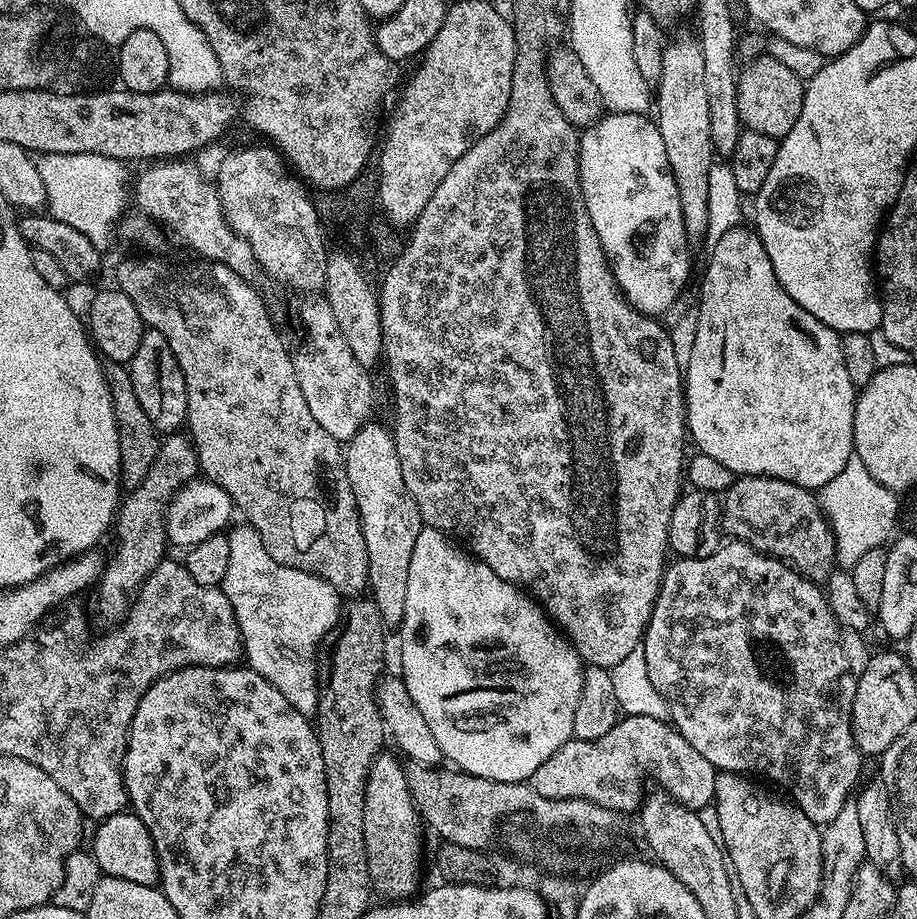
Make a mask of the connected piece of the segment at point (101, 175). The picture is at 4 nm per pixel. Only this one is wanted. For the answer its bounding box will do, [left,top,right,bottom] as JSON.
[38,154,130,250]

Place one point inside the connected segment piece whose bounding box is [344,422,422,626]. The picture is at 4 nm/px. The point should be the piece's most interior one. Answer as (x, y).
(390, 519)

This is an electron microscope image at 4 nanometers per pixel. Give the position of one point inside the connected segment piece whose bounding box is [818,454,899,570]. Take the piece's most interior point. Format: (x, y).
(861, 512)

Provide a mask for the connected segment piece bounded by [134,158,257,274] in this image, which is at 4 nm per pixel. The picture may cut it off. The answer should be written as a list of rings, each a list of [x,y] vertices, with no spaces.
[[[176,158],[171,162],[158,162],[145,167],[148,169],[134,180],[136,204],[140,207],[137,209],[157,221],[161,229],[169,233],[172,231],[192,251],[189,253],[248,274],[251,268],[257,267],[256,259],[249,244],[228,224],[215,183],[209,177],[207,180],[194,165],[184,163],[188,162]]]

